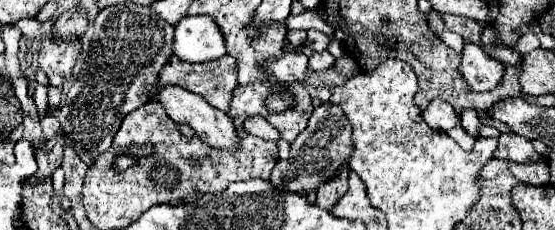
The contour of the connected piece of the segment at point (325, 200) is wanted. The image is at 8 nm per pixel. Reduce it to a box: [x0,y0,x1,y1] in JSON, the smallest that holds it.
[318,165,350,211]

